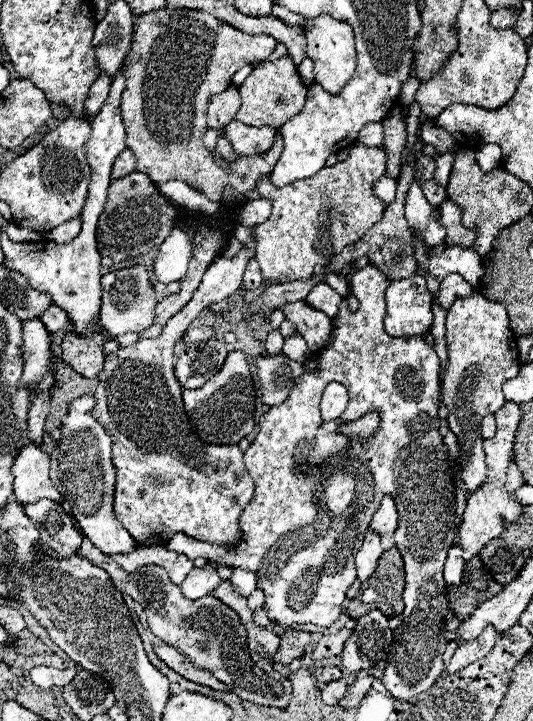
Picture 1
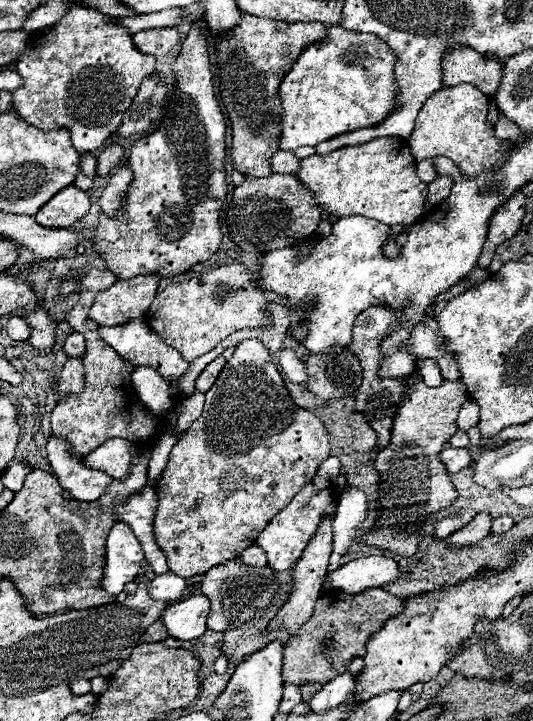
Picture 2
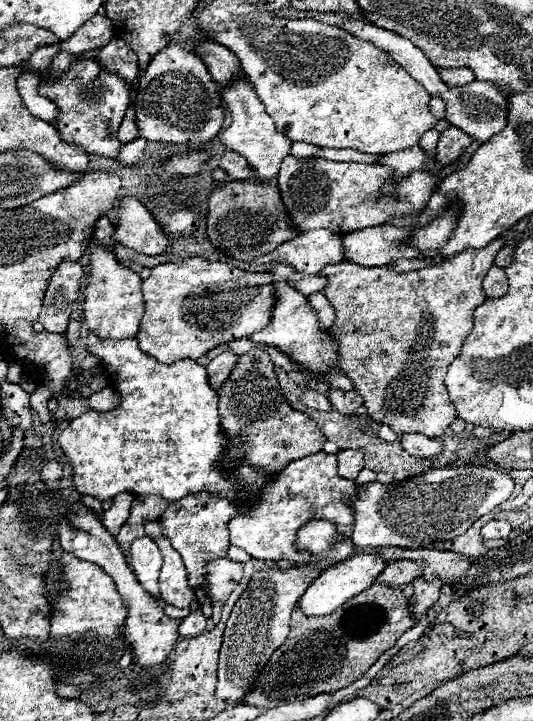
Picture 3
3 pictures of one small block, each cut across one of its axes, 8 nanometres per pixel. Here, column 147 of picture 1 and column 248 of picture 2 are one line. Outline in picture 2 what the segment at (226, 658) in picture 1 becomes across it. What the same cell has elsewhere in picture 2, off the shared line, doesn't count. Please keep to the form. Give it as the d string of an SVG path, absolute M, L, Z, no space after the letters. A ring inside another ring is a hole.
M230 560L222 566L214 566L204 574L204 580L200 582L200 592L210 600L210 614L206 626L210 630L224 632L232 624L242 624L248 616L256 612L256 608L266 608L274 598L276 590L278 584L274 582L274 570L268 566L254 568L238 560Z

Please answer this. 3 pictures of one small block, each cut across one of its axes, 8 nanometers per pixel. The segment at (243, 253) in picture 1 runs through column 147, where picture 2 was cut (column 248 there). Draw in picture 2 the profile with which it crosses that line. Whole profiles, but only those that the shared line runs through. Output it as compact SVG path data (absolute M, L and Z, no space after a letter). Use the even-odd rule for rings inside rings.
M254 338L242 340L214 386L206 392L204 412L172 448L168 466L156 484L158 512L154 534L168 558L170 570L182 578L192 578L238 558L240 552L252 546L272 516L314 478L320 462L328 456L330 436L322 420L292 402L276 362L264 344Z

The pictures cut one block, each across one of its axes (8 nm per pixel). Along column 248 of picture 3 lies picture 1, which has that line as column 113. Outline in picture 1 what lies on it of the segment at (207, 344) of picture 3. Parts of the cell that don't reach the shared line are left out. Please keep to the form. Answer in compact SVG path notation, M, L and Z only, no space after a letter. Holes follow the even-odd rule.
M144 266L122 268L102 276L102 306L100 324L110 336L120 336L126 332L142 332L154 322L154 308L158 300L152 290L152 276Z

